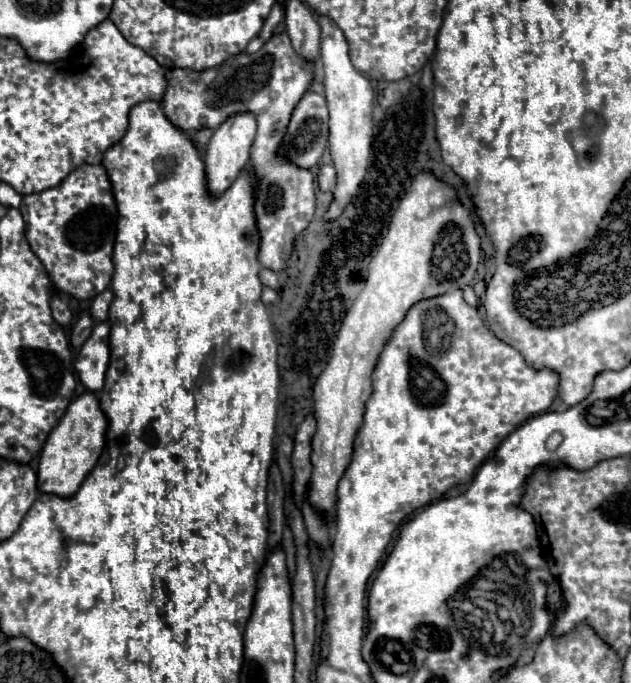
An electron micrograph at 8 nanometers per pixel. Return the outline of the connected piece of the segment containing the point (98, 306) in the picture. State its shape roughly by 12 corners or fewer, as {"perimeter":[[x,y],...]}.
{"perimeter":[[107,288],[91,302],[97,322],[107,320],[113,290]]}

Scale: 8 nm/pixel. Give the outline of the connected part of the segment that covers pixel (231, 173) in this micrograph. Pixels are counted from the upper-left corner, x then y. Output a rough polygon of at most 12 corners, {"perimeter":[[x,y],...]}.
{"perimeter":[[255,118],[223,122],[205,150],[205,180],[219,198],[245,170]]}

